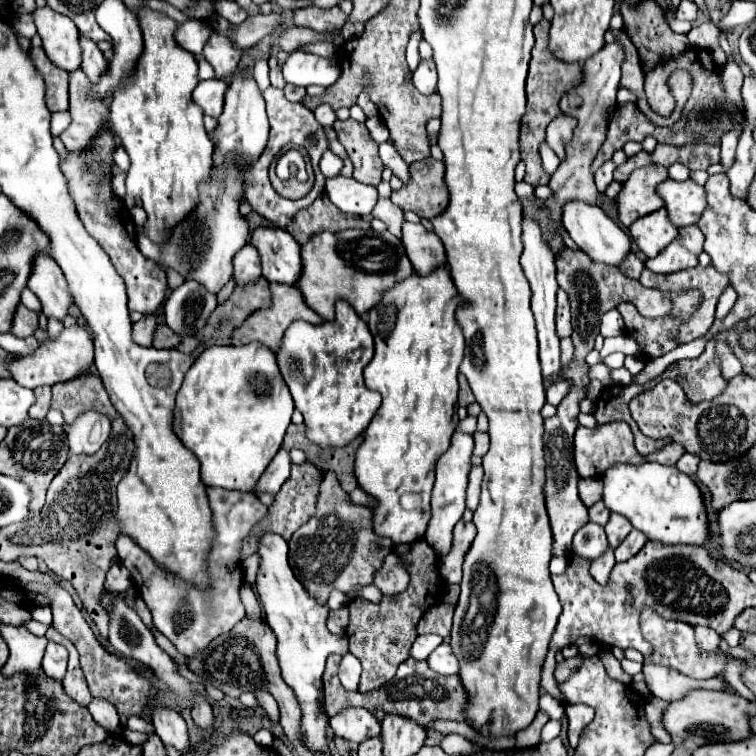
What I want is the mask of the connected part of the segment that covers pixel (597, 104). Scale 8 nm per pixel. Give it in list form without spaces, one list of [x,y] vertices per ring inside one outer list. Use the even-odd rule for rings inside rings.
[[[610,43],[610,45],[604,45],[596,55],[592,55],[592,59],[588,59],[588,63],[582,65],[580,85],[572,87],[560,99],[560,109],[566,115],[578,117],[578,127],[566,147],[566,159],[552,173],[552,179],[548,183],[548,187],[552,189],[552,197],[544,199],[544,201],[542,199],[520,199],[524,205],[524,219],[540,219],[544,223],[544,237],[548,239],[548,245],[552,247],[554,255],[558,255],[566,247],[562,241],[560,229],[558,229],[562,225],[562,205],[572,199],[592,203],[592,205],[598,203],[598,189],[594,185],[594,173],[592,173],[590,165],[596,159],[596,153],[606,139],[608,121],[610,121],[612,109],[616,105],[616,91],[618,91],[618,83],[620,83],[622,61],[624,61],[624,51],[620,49],[618,43]],[[582,97],[584,97],[584,105],[582,105]]]

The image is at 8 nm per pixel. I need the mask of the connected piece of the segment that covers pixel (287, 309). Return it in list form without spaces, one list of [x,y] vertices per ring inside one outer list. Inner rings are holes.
[[[270,283],[270,291],[272,291],[272,307],[270,309],[260,309],[260,311],[254,311],[254,315],[250,315],[242,327],[238,327],[234,333],[232,333],[232,343],[252,343],[252,341],[258,341],[258,343],[264,343],[266,347],[270,347],[272,351],[278,351],[280,349],[280,343],[282,343],[282,337],[284,337],[284,331],[288,329],[288,325],[296,319],[302,319],[302,321],[308,321],[308,323],[322,323],[324,319],[312,311],[308,307],[308,303],[304,301],[304,297],[300,295],[300,291],[294,287],[294,285],[284,285],[284,283]]]

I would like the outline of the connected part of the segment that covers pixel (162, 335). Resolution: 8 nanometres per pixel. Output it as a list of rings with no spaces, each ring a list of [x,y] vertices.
[[[160,325],[156,329],[156,335],[154,335],[154,347],[156,349],[164,349],[164,347],[172,349],[178,345],[180,345],[180,337],[174,331],[170,331],[166,325]]]

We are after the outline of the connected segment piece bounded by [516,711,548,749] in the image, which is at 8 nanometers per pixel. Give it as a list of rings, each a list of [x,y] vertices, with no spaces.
[[[538,711],[536,719],[532,721],[532,725],[528,729],[516,733],[516,747],[518,749],[528,749],[528,747],[538,745],[540,743],[540,731],[546,725],[546,721],[548,721],[548,717],[542,711]]]

